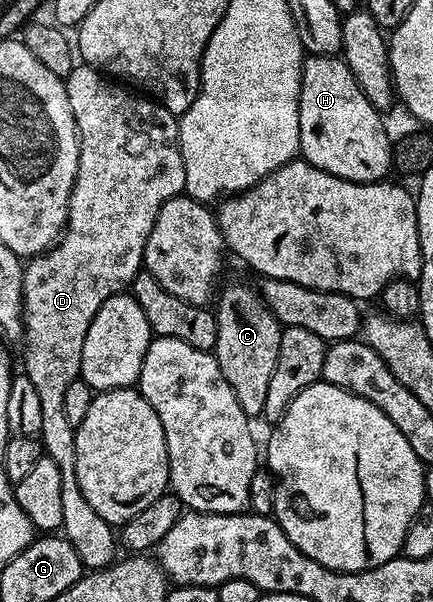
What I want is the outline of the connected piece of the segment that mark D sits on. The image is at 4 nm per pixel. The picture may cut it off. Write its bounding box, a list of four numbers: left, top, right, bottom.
[22,64,186,571]

